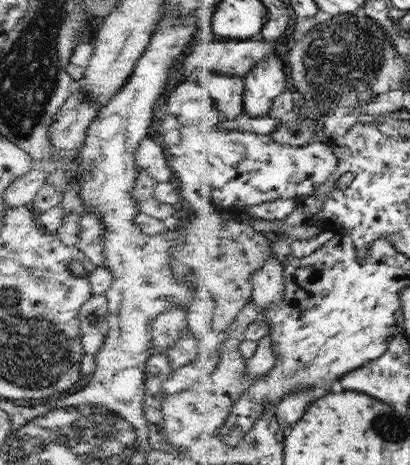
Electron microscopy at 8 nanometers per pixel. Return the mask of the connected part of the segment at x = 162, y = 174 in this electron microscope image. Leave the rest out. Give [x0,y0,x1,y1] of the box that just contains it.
[135,137,174,183]

